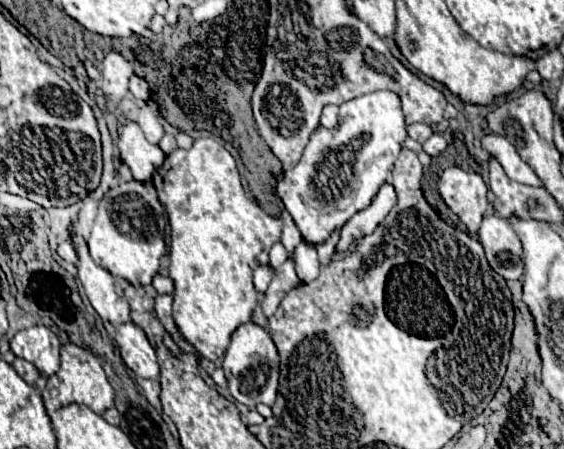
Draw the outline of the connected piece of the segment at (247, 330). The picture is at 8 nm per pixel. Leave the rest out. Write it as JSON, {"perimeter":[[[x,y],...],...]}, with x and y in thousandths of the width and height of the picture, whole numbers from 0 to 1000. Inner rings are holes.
{"perimeter":[[[452,719],[427,724],[410,755],[410,768],[395,800],[395,826],[406,849],[406,875],[431,902],[452,906],[459,898],[484,902],[495,849],[495,791],[470,733]]]}

